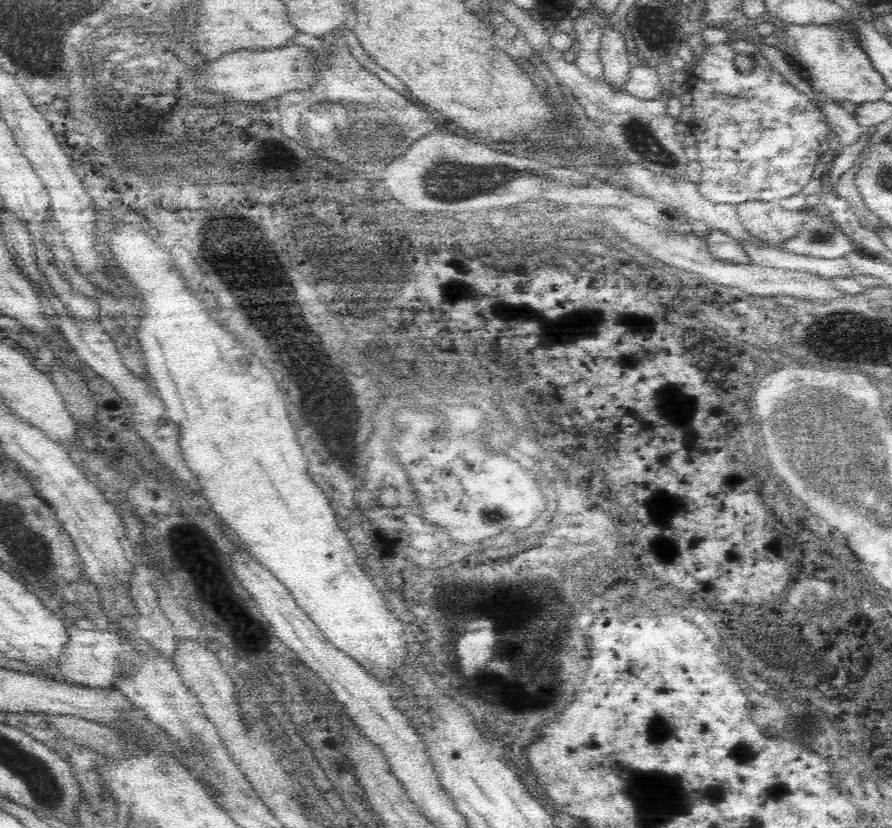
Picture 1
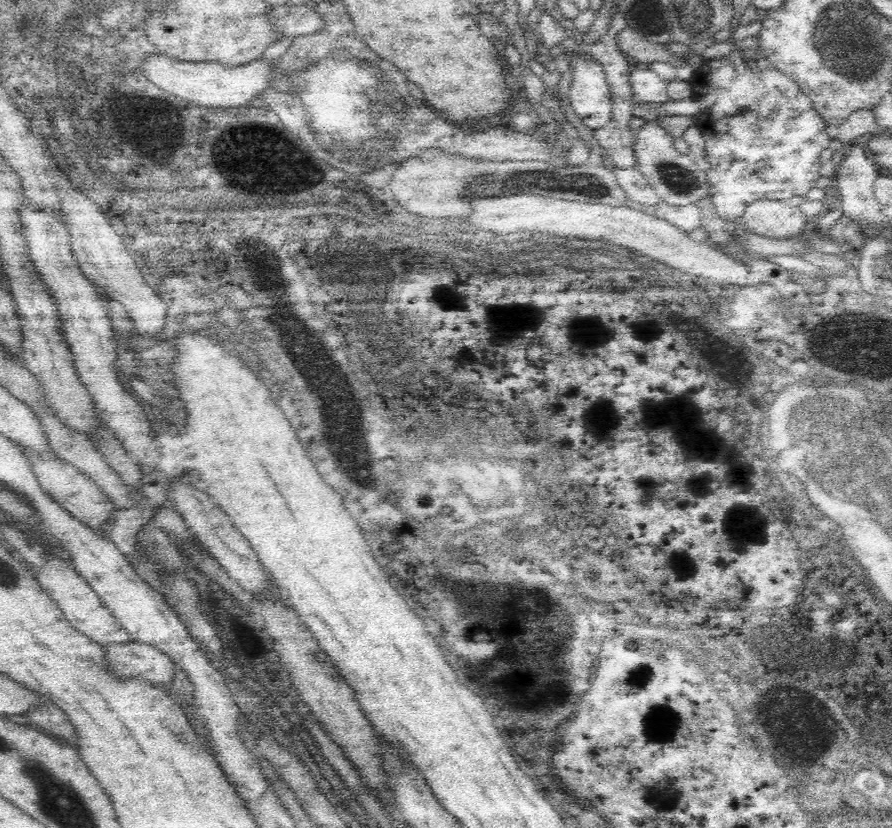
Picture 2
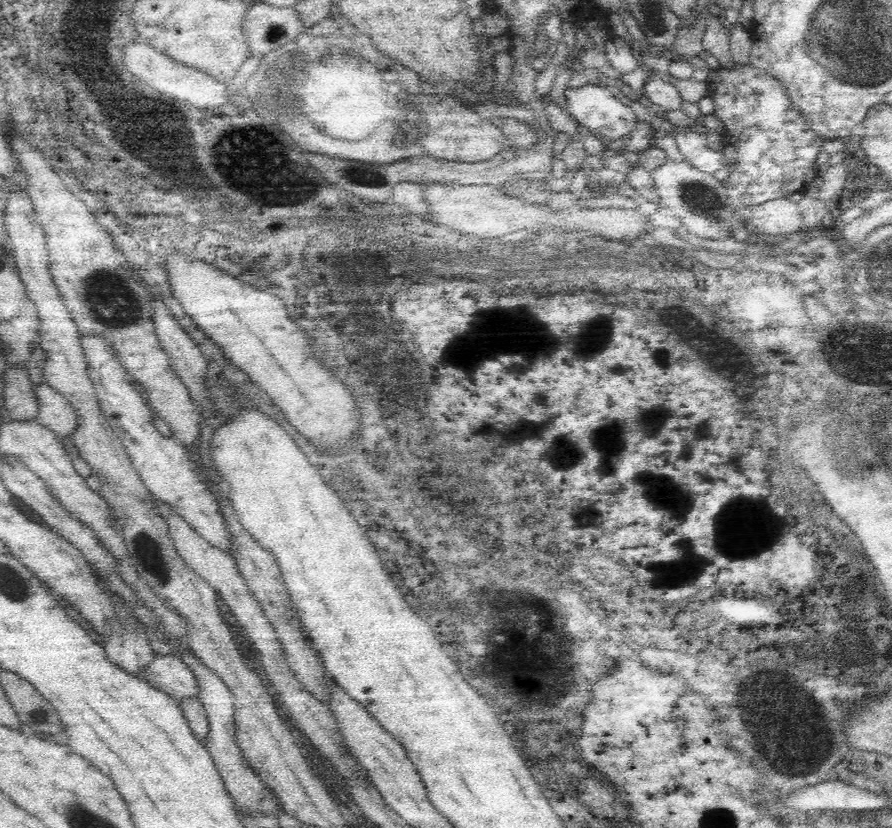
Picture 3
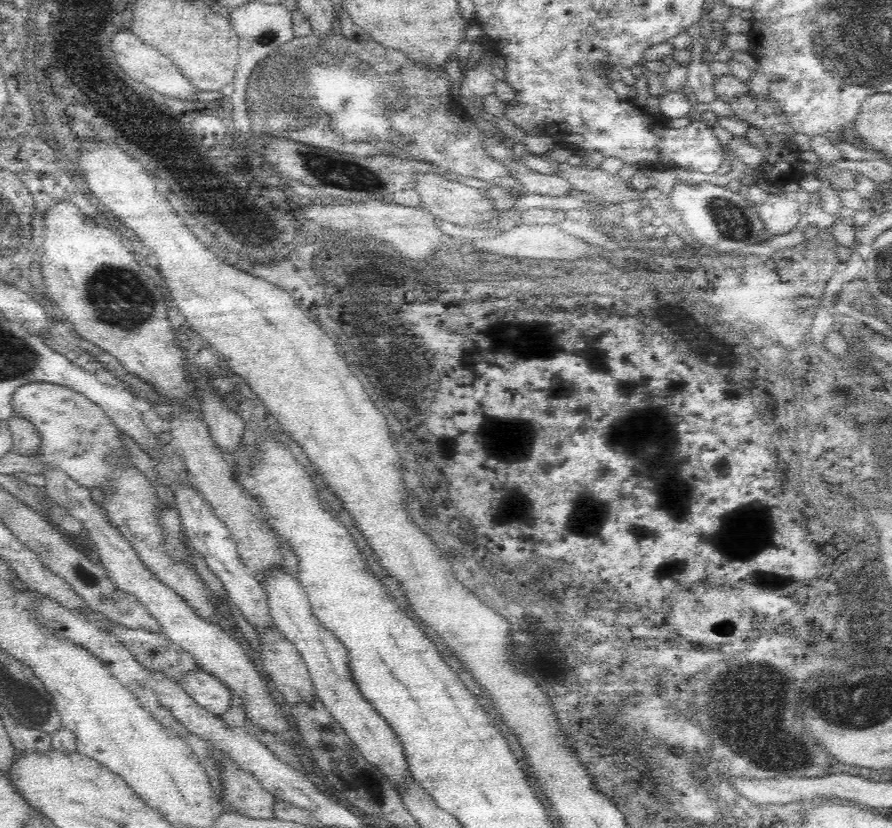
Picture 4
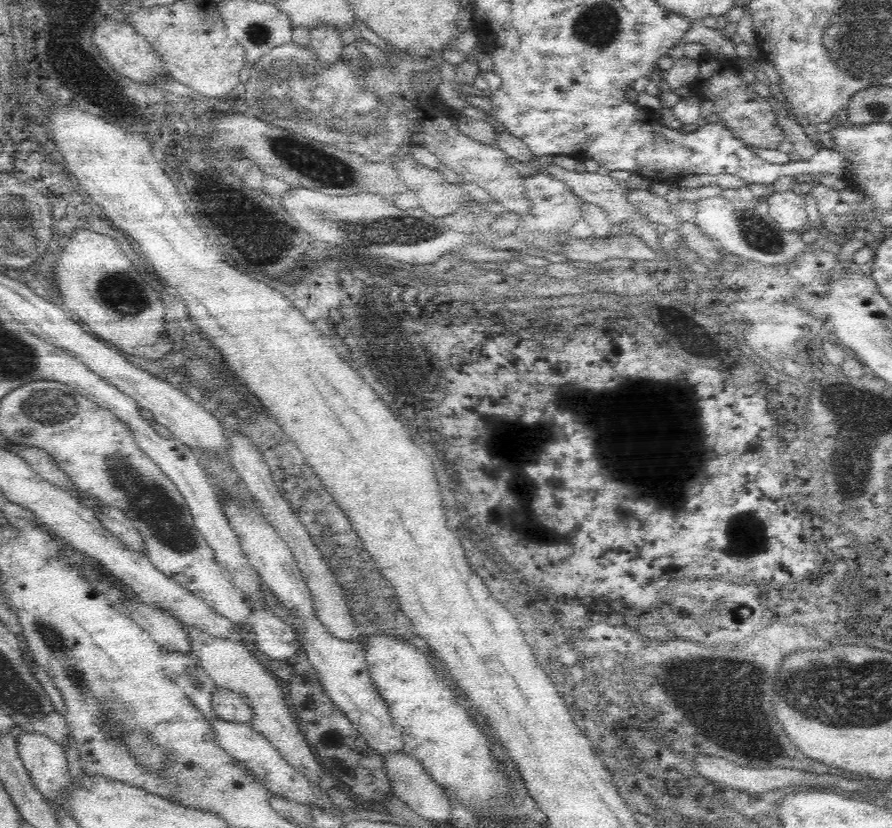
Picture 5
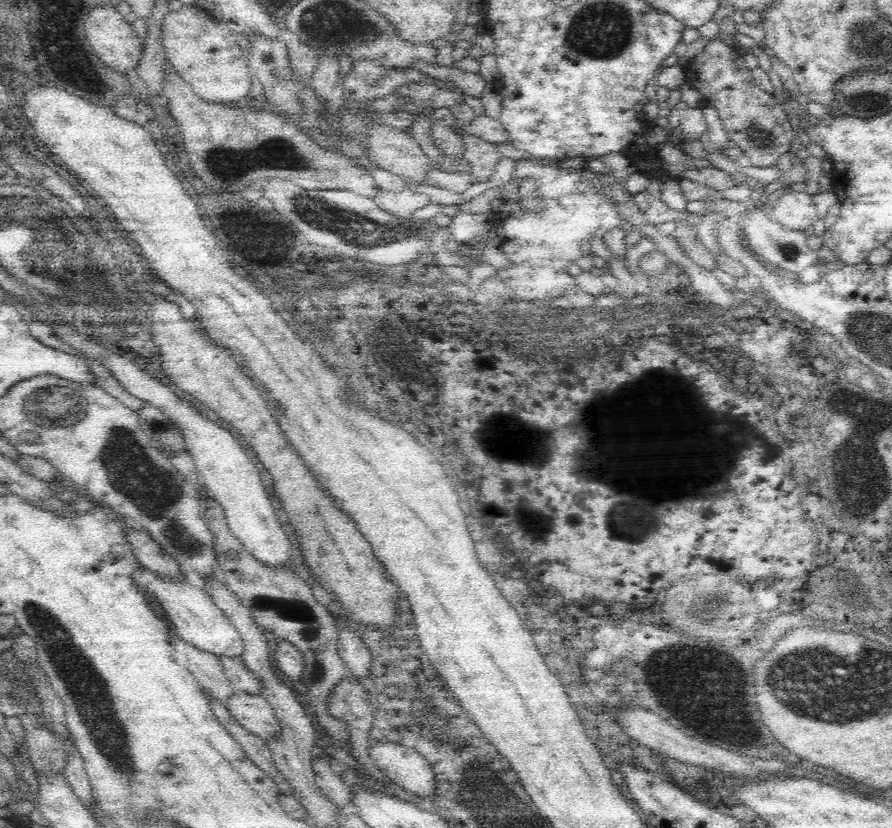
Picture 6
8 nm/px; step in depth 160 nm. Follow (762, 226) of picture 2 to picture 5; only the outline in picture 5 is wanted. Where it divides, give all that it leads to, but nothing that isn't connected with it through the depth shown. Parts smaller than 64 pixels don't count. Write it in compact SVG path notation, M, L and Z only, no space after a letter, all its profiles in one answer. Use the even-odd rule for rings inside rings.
M773 190L766 201L769 204L769 215L777 222L778 228L802 233L808 227L805 195L800 191Z

